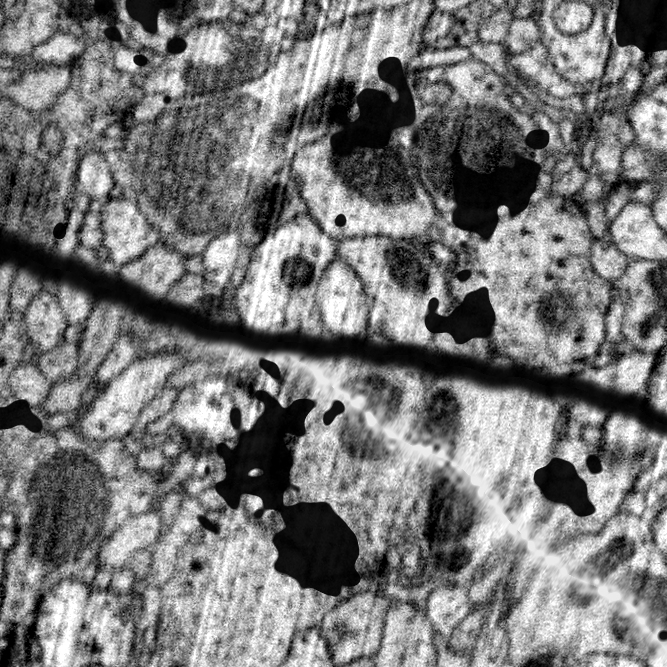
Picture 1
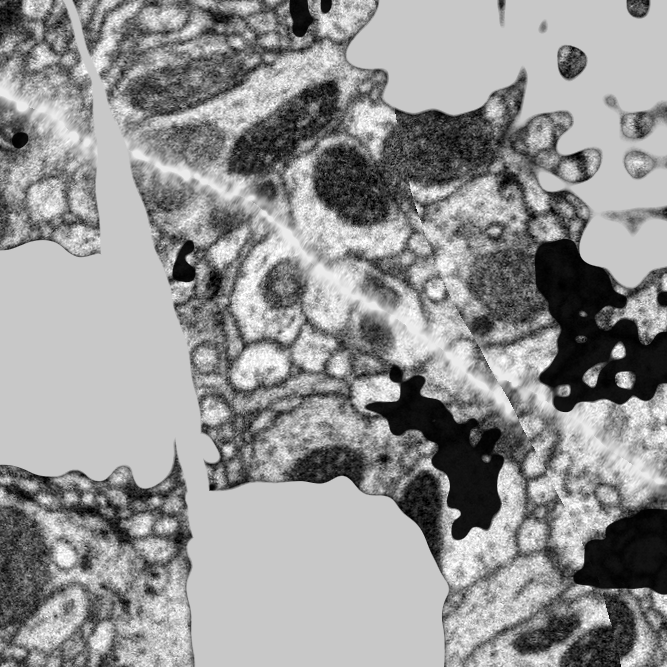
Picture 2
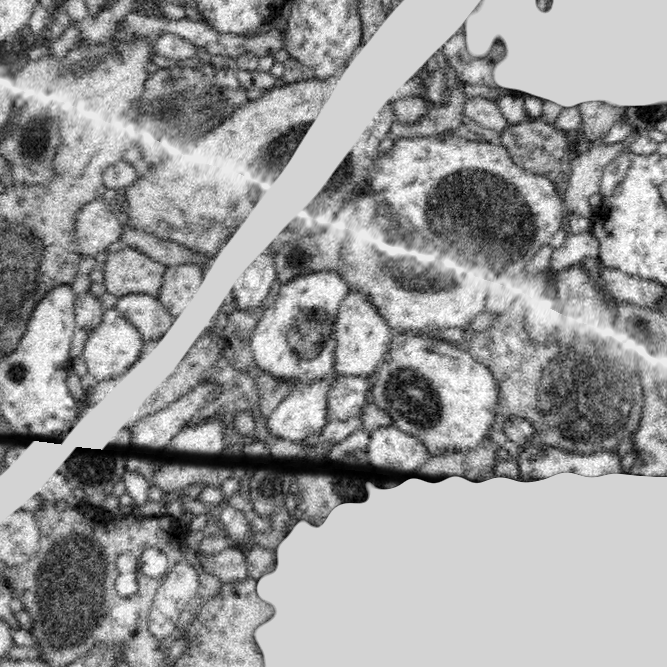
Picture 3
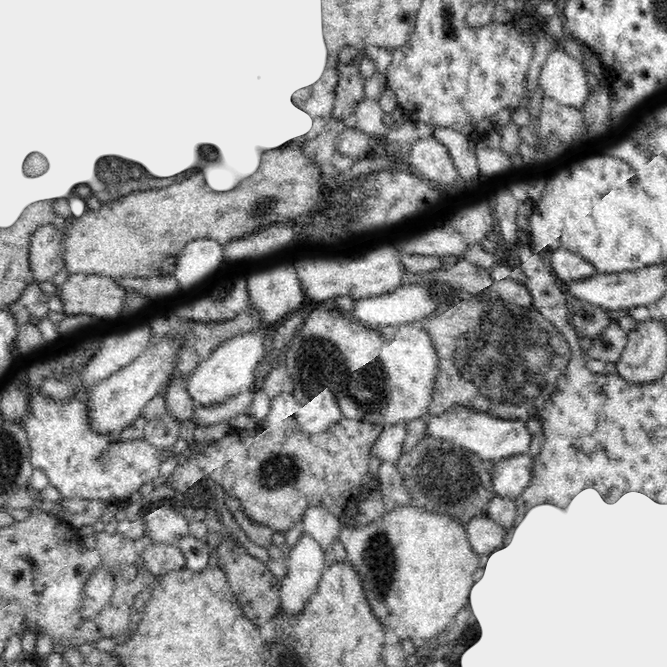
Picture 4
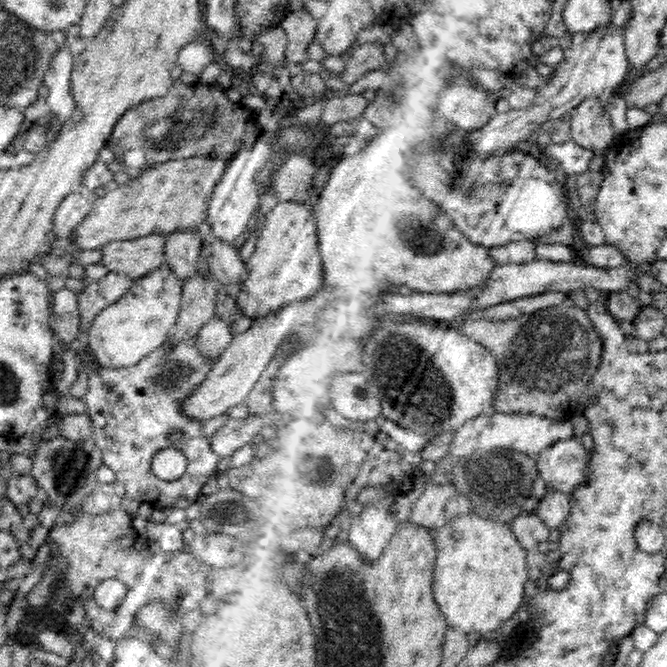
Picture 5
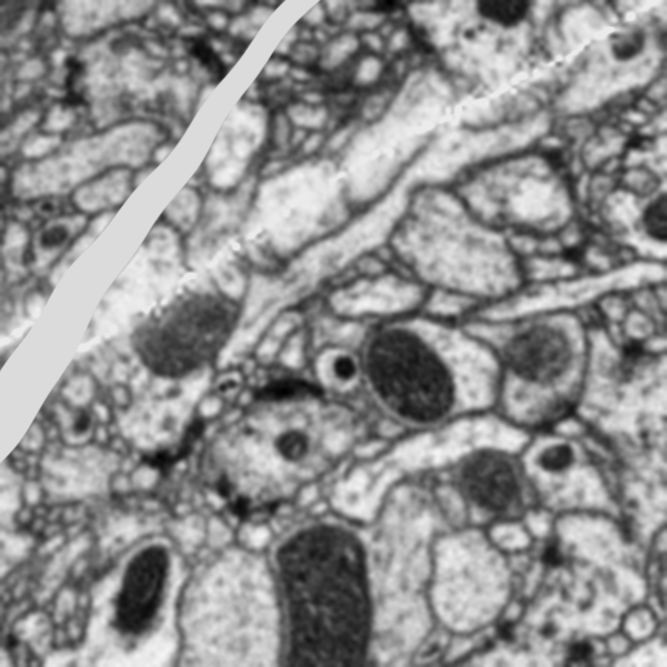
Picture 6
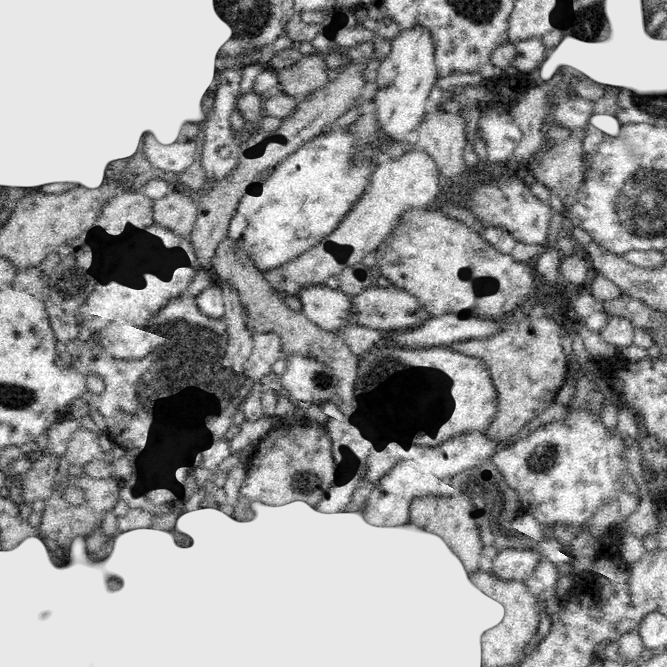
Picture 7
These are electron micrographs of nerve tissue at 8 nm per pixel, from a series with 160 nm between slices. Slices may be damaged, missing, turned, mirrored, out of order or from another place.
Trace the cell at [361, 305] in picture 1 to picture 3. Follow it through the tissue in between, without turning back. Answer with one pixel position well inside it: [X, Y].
[363, 341]

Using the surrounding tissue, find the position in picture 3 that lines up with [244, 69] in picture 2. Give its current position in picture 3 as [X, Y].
[236, 105]

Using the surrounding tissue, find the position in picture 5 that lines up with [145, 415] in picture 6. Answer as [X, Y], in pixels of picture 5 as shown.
[141, 458]

